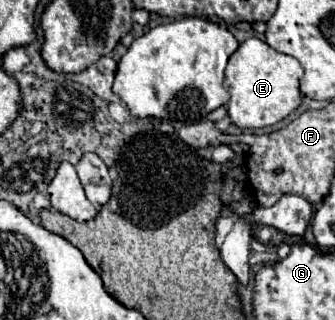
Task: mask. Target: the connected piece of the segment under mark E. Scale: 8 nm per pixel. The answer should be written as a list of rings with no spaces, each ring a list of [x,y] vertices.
[[[257,37],[243,41],[239,49],[229,57],[229,65],[225,69],[225,89],[231,97],[227,103],[227,113],[231,121],[239,129],[257,129],[279,123],[301,105],[301,77],[303,67],[295,57],[271,49]]]

